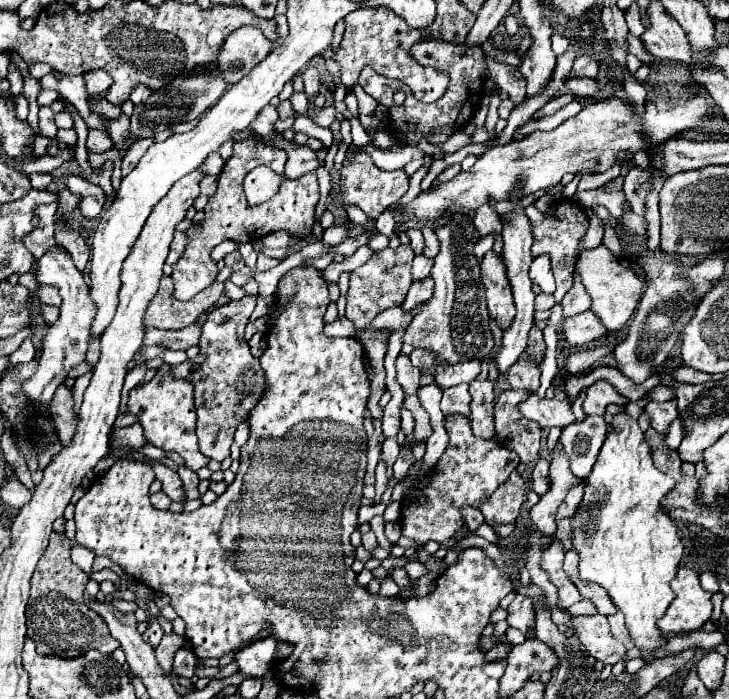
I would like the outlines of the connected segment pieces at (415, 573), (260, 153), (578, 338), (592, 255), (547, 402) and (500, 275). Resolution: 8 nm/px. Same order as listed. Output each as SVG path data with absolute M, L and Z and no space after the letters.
M416 560L409 561L404 568L411 580L417 580L427 573L425 567Z
M244 138L244 140L236 140L234 144L234 154L232 158L224 164L220 176L218 176L218 190L216 194L208 200L206 208L204 208L204 220L198 228L190 228L188 234L188 244L186 250L182 254L182 258L172 266L172 278L174 278L174 296L178 300L190 300L194 298L198 292L202 292L204 288L208 288L218 274L218 268L214 264L214 260L210 258L210 250L224 242L224 240L236 240L236 242L250 242L250 240L258 240L270 232L276 230L284 230L290 236L296 238L306 238L312 234L312 224L314 224L314 210L320 198L320 190L318 190L318 178L312 174L306 174L298 180L282 180L280 190L266 202L258 204L258 206L248 206L244 190L242 190L242 182L246 178L246 174L256 168L256 166L270 166L276 174L284 176L284 162L286 162L288 154L286 150L280 150L272 144L260 142L258 138Z
M586 310L572 318L566 318L562 324L562 336L570 346L584 346L590 340L606 334L606 328L596 320L596 316Z
M596 246L590 250L584 250L576 264L574 264L574 276L578 276L586 288L586 292L592 298L590 310L598 316L598 320L608 328L608 330L620 330L628 318L634 314L634 308L642 296L642 280L638 274L630 268L624 268L620 260L606 248L606 246Z
M530 392L526 400L518 404L518 410L528 420L534 420L540 428L552 428L552 426L568 426L574 422L574 414L570 410L568 400L560 398L540 398L536 392Z
M494 250L486 252L482 262L482 282L486 288L486 302L488 302L488 312L490 316L500 324L500 328L508 328L508 320L516 314L514 310L514 300L512 300L512 290L506 278L506 264L500 254Z

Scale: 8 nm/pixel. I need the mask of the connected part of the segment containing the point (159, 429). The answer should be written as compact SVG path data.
M162 364L156 372L156 376L130 390L128 394L128 412L138 418L138 422L144 426L144 434L150 444L166 450L166 452L178 452L190 470L200 470L208 464L208 458L198 448L196 438L196 410L194 410L194 398L192 398L192 384L188 380L176 378L172 374L170 364Z

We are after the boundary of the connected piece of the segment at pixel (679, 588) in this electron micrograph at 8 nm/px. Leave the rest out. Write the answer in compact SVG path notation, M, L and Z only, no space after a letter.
M678 568L674 580L670 582L670 588L674 590L674 600L670 602L664 618L660 618L658 628L662 634L672 634L672 632L682 632L682 630L698 630L702 628L702 624L710 618L712 614L712 604L710 604L710 592L706 592L700 582L698 582L698 574L690 568Z

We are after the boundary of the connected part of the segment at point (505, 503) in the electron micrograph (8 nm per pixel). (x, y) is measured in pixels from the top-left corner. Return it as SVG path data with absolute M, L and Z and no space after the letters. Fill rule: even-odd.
M510 474L510 480L506 484L502 484L502 488L496 490L480 506L480 512L484 514L484 518L490 526L510 524L518 518L518 512L524 502L524 494L526 494L524 478L520 474Z

